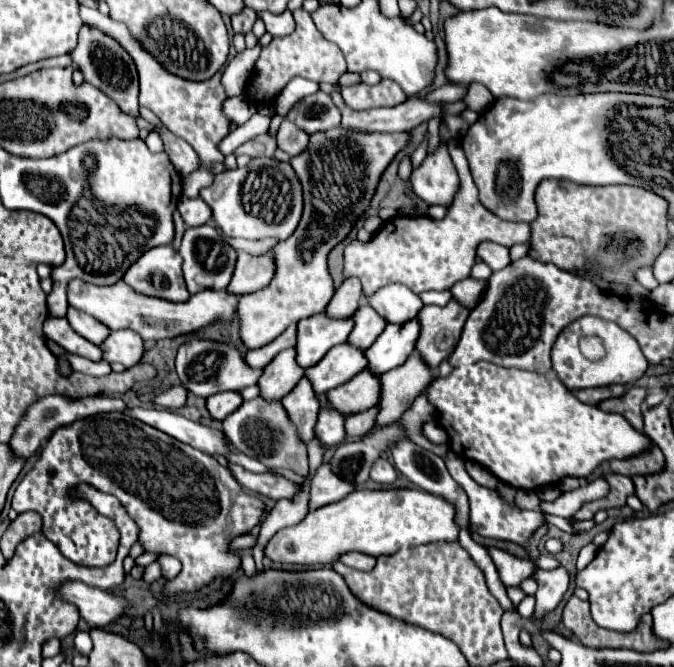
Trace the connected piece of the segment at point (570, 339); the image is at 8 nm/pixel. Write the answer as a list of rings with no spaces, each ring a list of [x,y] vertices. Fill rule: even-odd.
[[[585,315],[569,323],[551,349],[551,369],[569,389],[593,389],[609,385],[633,385],[643,377],[649,363],[637,341],[617,323]]]

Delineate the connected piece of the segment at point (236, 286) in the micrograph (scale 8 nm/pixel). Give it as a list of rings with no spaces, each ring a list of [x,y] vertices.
[[[239,251],[237,271],[233,273],[227,293],[243,295],[249,291],[257,291],[261,287],[267,287],[271,279],[273,279],[273,257],[269,253],[261,257],[251,257]]]

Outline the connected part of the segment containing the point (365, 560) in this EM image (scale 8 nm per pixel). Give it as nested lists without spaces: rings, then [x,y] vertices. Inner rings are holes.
[[[349,551],[349,553],[343,553],[339,557],[341,563],[353,567],[353,569],[361,569],[361,571],[371,571],[373,569],[373,563],[375,563],[375,557],[369,557],[365,553],[357,553],[357,551]]]

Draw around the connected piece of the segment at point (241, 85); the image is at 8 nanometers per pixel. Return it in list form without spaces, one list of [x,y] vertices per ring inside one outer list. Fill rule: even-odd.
[[[255,45],[253,49],[245,49],[243,53],[237,53],[237,57],[225,67],[225,71],[223,71],[223,87],[225,87],[229,97],[245,93],[247,79],[249,79],[251,71],[253,71],[255,61],[259,59],[259,51],[261,51],[259,45]]]

